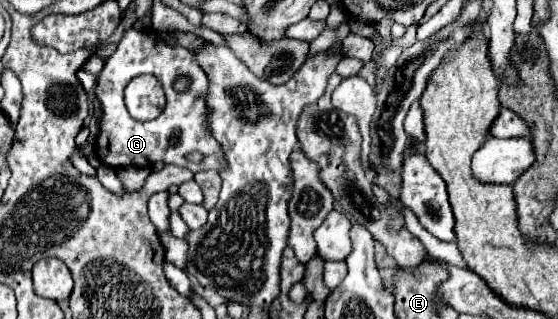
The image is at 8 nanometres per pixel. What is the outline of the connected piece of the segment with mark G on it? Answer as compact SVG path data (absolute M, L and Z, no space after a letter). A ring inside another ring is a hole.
M129 29L123 39L119 41L117 51L105 61L105 69L99 75L95 95L101 103L101 119L99 119L99 133L97 133L97 157L103 165L119 169L119 167L151 167L155 163L173 163L179 167L187 167L189 171L223 171L225 169L225 155L219 141L209 135L209 107L205 103L205 95L209 93L209 81L205 71L195 61L193 51L183 47L167 47L163 39L147 33L147 31L133 31ZM137 75L155 75L163 85L167 105L163 113L153 121L135 121L125 103L123 103L123 89L127 83ZM177 75L191 77L191 89L187 93L175 93L169 83ZM199 151L203 153L201 163L191 163L185 159L187 153Z

